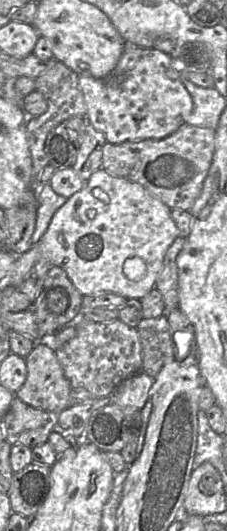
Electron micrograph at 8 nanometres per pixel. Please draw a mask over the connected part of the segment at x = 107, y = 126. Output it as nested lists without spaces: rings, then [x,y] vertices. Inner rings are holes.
[[[126,44],[115,69],[107,77],[78,76],[87,109],[87,122],[112,144],[163,139],[183,125],[193,110],[192,97],[177,71],[176,61],[157,49]]]

